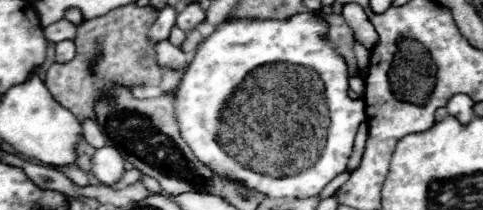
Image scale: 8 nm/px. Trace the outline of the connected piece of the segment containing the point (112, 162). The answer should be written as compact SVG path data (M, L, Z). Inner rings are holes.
M98 148L92 158L92 174L106 186L116 184L124 174L124 160L116 148Z

